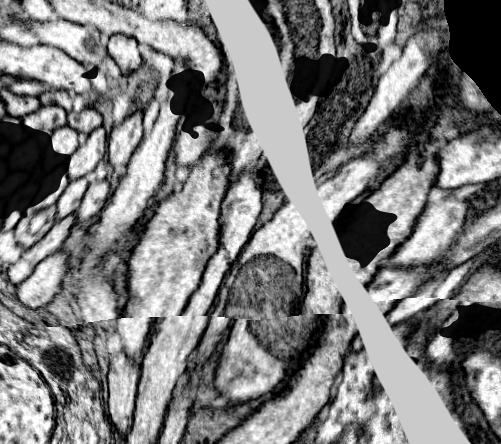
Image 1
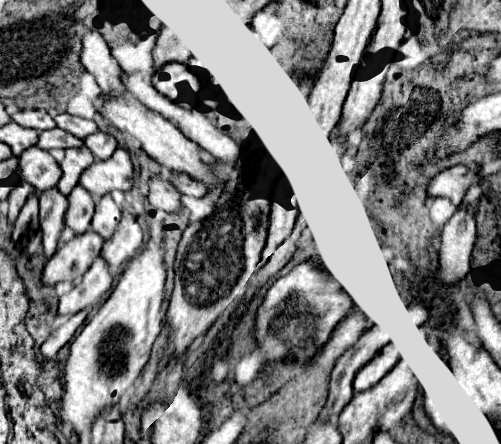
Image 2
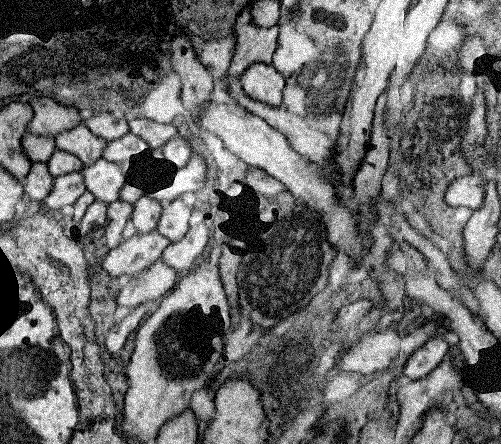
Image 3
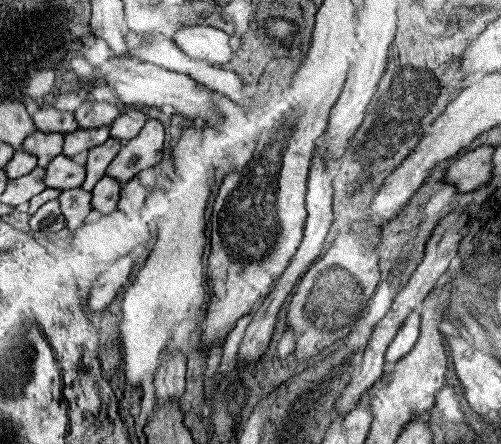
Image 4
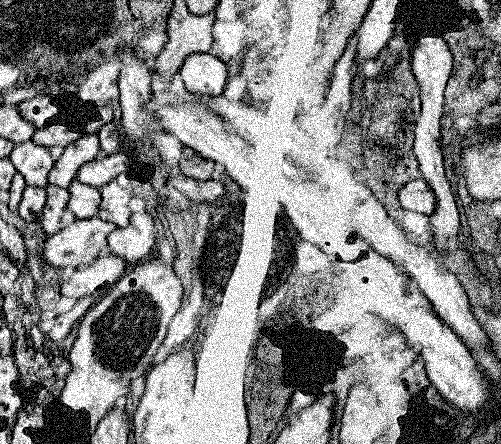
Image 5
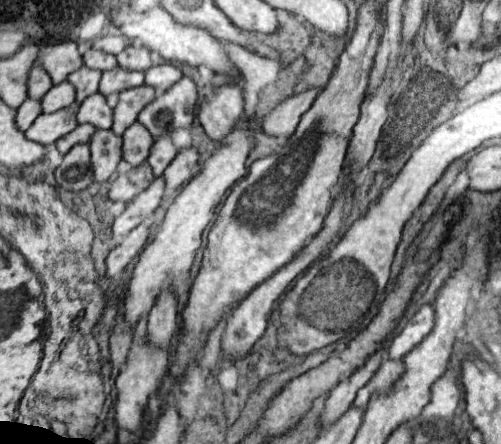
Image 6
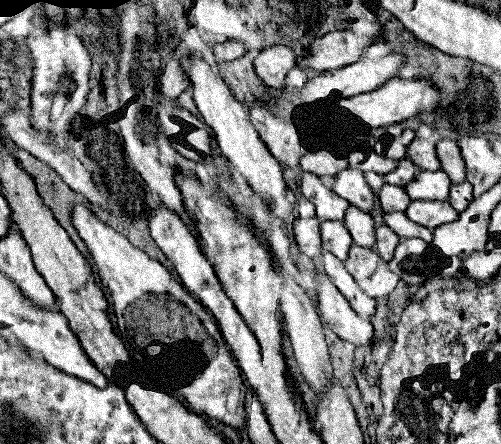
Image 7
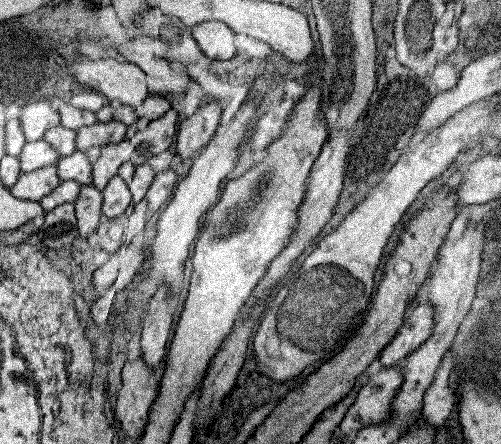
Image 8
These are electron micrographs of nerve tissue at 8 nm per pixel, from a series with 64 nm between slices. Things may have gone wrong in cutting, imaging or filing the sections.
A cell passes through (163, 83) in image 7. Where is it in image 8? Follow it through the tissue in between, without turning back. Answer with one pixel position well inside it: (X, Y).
(287, 31)

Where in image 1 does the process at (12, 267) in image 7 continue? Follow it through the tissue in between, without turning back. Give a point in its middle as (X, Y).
(441, 225)

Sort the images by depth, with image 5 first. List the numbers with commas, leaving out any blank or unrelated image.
5, 3, 2, 4, 6, 8, 1, 7

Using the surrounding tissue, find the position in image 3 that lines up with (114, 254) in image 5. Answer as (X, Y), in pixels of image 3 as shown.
(164, 270)

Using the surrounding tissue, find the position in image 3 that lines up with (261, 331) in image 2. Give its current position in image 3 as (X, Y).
(321, 353)

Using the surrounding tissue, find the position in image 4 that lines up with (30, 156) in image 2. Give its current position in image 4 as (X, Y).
(51, 169)

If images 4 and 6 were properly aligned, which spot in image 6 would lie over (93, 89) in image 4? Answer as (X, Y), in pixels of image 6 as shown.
(133, 38)

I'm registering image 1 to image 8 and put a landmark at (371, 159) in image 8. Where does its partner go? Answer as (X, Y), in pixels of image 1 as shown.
(319, 153)

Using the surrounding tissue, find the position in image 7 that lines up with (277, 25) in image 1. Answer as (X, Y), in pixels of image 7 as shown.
(162, 70)

